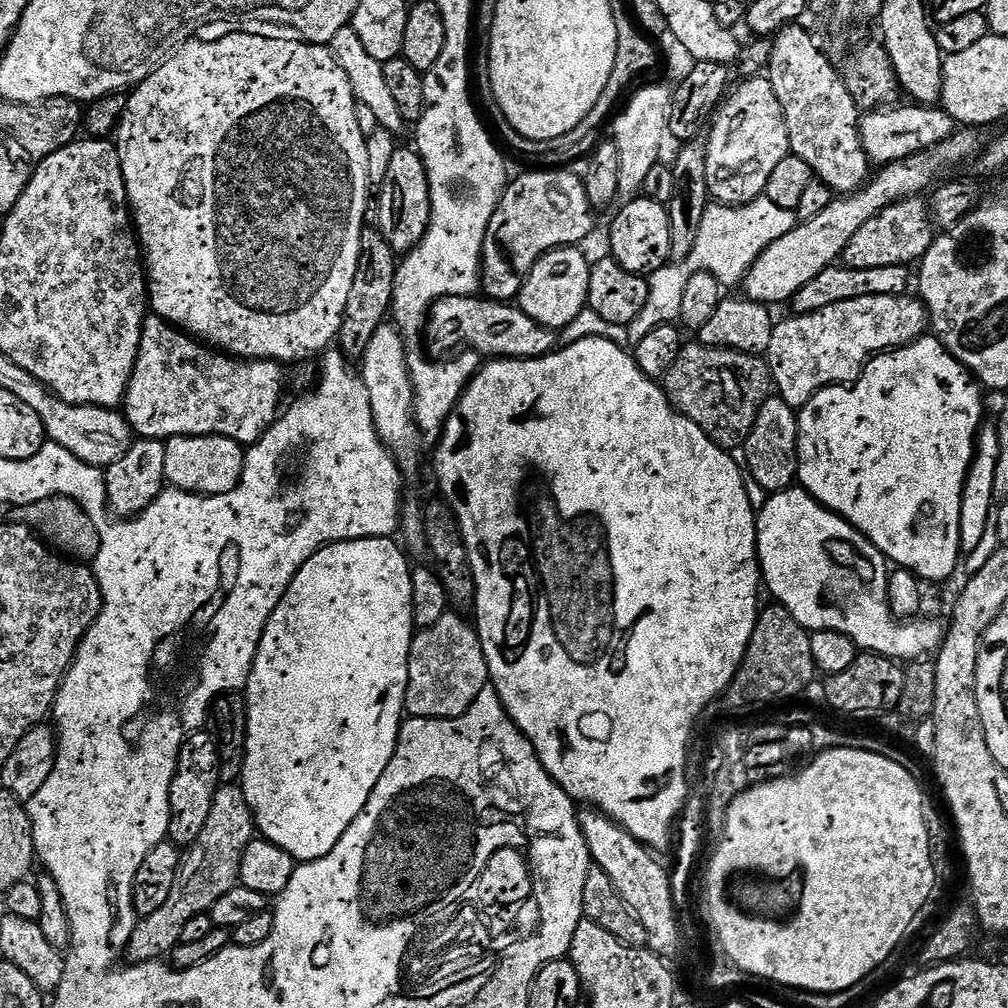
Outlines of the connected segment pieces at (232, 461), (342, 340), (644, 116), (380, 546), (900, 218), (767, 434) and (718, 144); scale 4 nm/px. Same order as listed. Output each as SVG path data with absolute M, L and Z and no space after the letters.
M173 436L165 443L165 476L171 487L181 492L195 492L197 496L217 496L226 494L238 486L244 469L245 449L237 442L225 436Z
M365 227L360 239L358 270L354 273L353 284L350 285L350 298L346 302L346 314L342 314L342 326L338 337L339 351L343 352L349 361L362 360L370 338L379 326L389 319L397 267L398 253L390 246L390 242L386 242L379 227Z
M652 84L649 88L642 89L628 105L625 103L624 113L622 108L619 115L611 121L610 129L616 135L613 137L618 146L618 190L621 201L637 199L644 191L644 183L650 170L654 170L654 166L661 163L660 151L664 148L664 139L667 141L670 136L668 123L672 113L673 95L671 87L668 89L660 84Z
M375 536L369 540L341 540L338 544L328 544L318 549L300 567L298 574L290 582L286 594L278 602L274 614L270 614L252 663L252 673L248 676L246 685L248 737L244 747L244 774L242 777L244 797L252 808L252 818L259 835L265 840L274 842L274 846L286 850L286 854L290 854L297 862L317 860L330 854L330 850L338 846L342 834L346 834L354 818L362 814L362 806L366 806L386 766L390 766L390 758L394 758L394 750L400 737L400 726L406 716L404 699L408 685L410 646L414 635L412 568L407 558L404 557L405 549L399 543L396 545L396 542L395 539L386 536Z
M920 198L900 200L870 218L870 222L866 222L866 226L850 238L842 257L843 267L874 270L878 266L912 266L923 260L934 239L934 225L930 219L929 205L922 201Z
M769 398L762 406L762 410L758 410L758 418L754 422L754 430L750 430L748 441L744 443L742 455L744 455L743 463L746 465L747 475L754 482L758 482L758 486L762 486L764 491L771 494L773 492L785 492L787 488L793 487L798 480L798 438L800 437L800 422L798 419L797 409L790 407L785 400L779 398Z
M766 78L743 82L727 93L706 136L708 195L717 204L748 204L765 195L770 174L790 155L790 138L772 83Z

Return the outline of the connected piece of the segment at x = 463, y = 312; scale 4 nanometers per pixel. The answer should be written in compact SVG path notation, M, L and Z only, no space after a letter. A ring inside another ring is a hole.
M479 295L447 296L433 304L432 311L426 317L427 336L427 351L436 358L444 358L457 350L468 349L481 358L537 360L558 348L557 329L534 322L534 318L530 318L530 314L523 312L515 303L489 300Z

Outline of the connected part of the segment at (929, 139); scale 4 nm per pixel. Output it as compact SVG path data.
M885 106L872 110L860 121L860 137L869 161L873 165L883 166L893 164L916 156L919 152L946 142L957 131L956 121L950 119L948 113L940 106Z

